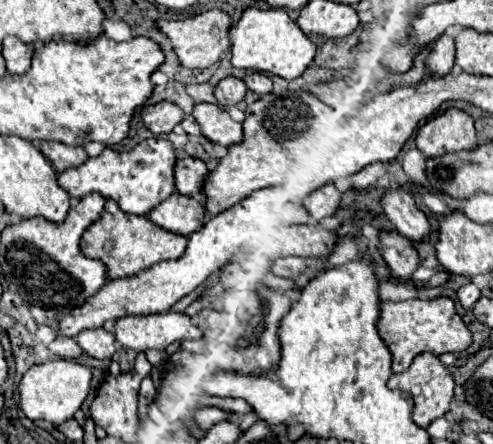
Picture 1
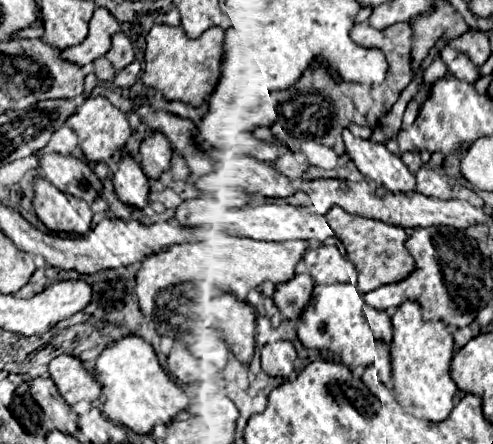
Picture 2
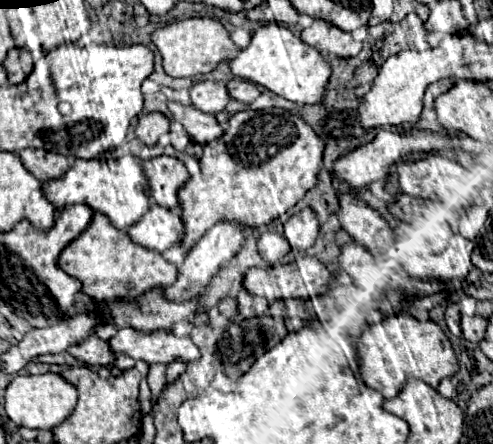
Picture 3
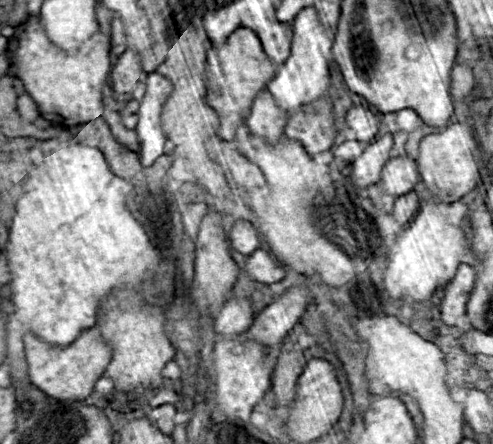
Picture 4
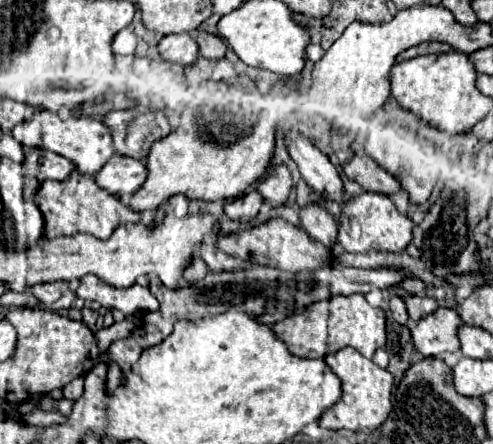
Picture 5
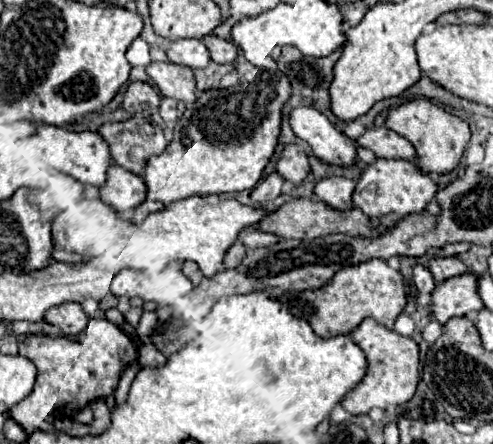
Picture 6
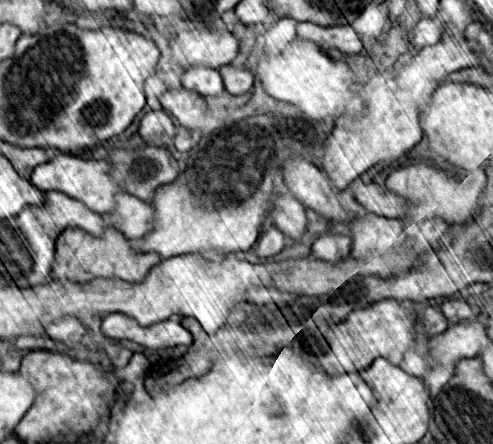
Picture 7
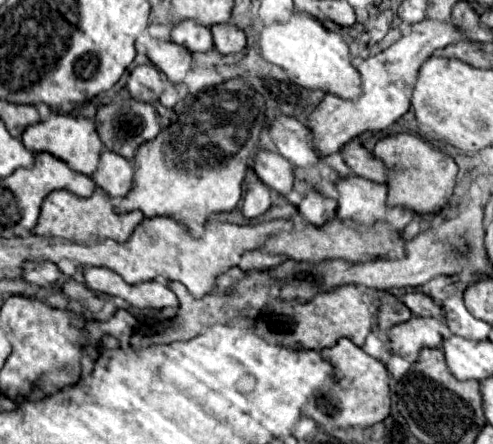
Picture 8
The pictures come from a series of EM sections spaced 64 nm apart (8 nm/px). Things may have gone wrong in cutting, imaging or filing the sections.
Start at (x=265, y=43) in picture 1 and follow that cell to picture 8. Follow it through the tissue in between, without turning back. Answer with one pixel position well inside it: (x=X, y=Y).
(x=318, y=59)

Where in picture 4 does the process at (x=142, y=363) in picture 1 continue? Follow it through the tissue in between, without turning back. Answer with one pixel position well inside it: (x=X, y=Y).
(x=67, y=86)

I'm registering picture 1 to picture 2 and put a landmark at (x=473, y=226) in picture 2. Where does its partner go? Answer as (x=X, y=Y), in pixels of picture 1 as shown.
(x=46, y=320)

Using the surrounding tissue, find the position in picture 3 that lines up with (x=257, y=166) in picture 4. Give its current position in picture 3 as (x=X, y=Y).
(x=201, y=237)

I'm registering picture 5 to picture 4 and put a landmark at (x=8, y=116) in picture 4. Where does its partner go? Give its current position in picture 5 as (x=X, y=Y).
(x=80, y=408)

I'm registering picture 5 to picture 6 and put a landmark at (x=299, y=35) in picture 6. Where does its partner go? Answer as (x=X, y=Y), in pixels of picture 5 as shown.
(x=273, y=58)

